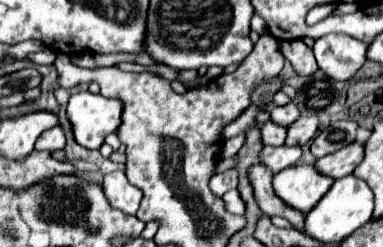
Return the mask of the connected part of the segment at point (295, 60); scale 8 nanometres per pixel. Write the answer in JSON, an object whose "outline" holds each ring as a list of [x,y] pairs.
{"outline":[[[283,41],[281,43],[281,53],[283,53],[285,59],[291,61],[293,69],[299,75],[311,75],[319,69],[317,63],[315,63],[313,51],[303,41]]]}

